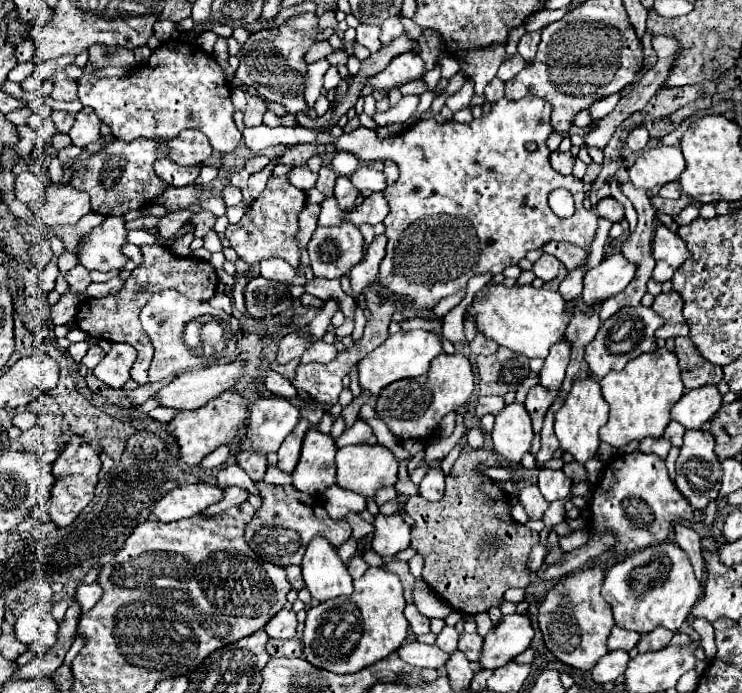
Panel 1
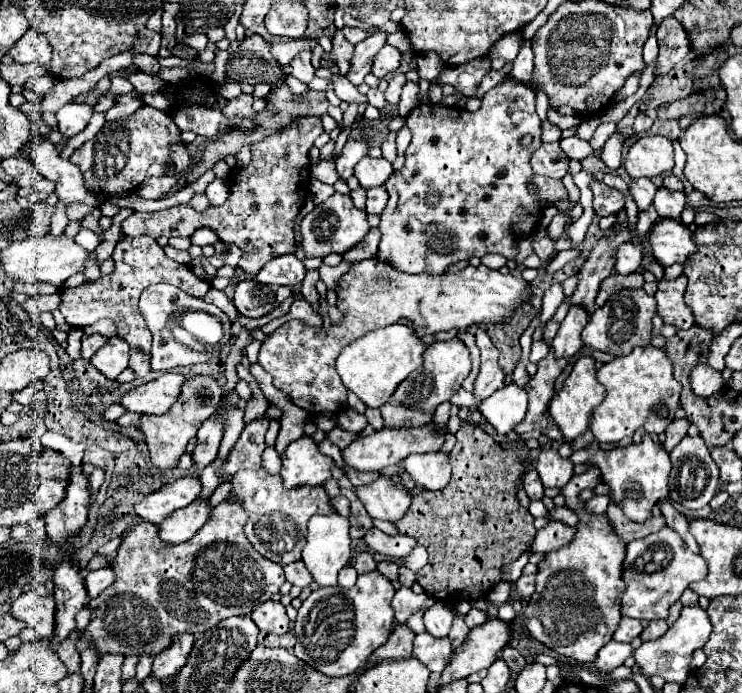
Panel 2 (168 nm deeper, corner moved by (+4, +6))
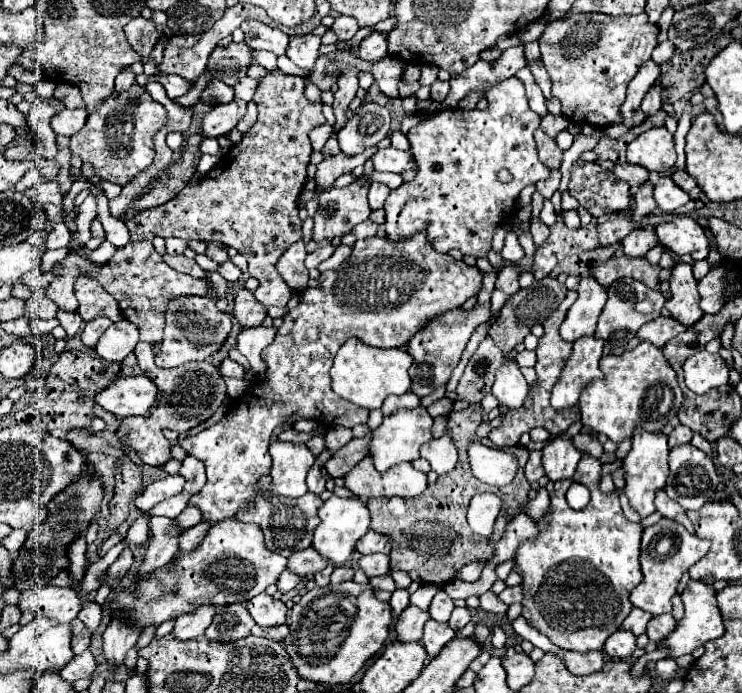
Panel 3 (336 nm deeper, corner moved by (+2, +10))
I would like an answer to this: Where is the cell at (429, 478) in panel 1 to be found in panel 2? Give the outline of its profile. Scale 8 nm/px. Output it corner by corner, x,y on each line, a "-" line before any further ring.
422,453
406,457
406,471
424,489
444,489
450,481
450,463
444,453

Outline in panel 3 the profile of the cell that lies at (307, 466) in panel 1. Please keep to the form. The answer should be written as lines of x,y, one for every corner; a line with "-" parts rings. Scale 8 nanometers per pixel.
276,441
270,445
270,455
274,459
270,477
270,495
302,497
306,493
306,475
314,465
314,455
306,445
290,445

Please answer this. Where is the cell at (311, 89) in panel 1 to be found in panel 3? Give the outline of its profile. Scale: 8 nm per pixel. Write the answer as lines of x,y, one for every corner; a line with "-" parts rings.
308,33
308,35
294,35
290,37
290,47
288,47
288,57
298,65
312,69
316,59
318,59
318,47
320,47
320,37

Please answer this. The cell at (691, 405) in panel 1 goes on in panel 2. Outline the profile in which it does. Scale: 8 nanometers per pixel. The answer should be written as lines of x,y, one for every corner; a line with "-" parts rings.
698,365
690,375
690,385
692,385
694,395
710,397
710,395
718,393
724,387
724,381
722,381
720,371
716,371
708,365

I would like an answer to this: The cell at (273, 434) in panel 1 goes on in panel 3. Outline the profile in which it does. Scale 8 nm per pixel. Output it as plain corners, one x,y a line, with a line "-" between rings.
224,359
220,363
220,375
224,375
224,377
240,377
242,379
242,373
244,373
244,367
232,359

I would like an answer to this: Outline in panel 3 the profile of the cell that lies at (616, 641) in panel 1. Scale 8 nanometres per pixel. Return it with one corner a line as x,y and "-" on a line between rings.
634,607
634,609
630,611
630,615
624,619
622,629
628,629
628,631
632,631
632,633
636,633
636,635
642,635
642,633
646,631
646,625
648,625
650,619
652,619
652,613

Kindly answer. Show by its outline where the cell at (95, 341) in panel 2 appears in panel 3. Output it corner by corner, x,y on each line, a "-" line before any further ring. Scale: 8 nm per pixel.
96,317
96,319
88,321
86,327
84,327
84,331
82,331
82,341
84,341
84,345
94,347
96,341
100,339
100,335
102,335
110,325
112,325
112,321
110,321
108,317

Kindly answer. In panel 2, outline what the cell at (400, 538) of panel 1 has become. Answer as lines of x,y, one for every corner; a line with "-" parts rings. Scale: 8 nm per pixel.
380,477
372,485
358,487
356,495
364,503
370,517
380,521
390,521
390,523
400,521
400,517
404,517
410,505
410,497
406,495
406,491
394,487
392,481
384,477

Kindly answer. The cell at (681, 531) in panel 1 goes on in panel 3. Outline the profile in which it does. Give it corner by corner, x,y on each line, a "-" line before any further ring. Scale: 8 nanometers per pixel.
660,489
658,493
656,493
656,511
660,511
662,513
662,517
666,517
666,519
674,519
674,521
678,521
678,523
682,523
690,533
694,533
694,525
692,525
692,521
686,517
686,511
676,503
676,501
672,501
670,497
666,497
666,493

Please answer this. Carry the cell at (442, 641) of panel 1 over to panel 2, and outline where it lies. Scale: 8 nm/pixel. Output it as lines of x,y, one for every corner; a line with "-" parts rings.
436,601
434,607
430,607
426,613
424,613
424,625
426,625
426,631
432,635
432,637
448,637
450,629
452,629
452,619
454,619
454,613
450,607
446,607
444,603

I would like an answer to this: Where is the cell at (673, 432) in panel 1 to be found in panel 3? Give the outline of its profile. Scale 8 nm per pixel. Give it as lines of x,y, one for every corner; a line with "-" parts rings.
678,425
672,429
670,437
668,437
668,445
670,449
674,449
676,445
684,445
684,443
690,443
692,441
692,431
686,429
684,425

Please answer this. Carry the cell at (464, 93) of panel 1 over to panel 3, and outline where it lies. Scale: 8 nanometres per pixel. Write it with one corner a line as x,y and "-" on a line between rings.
436,80
434,85
430,86
430,98
437,102
442,102
448,93
449,81

